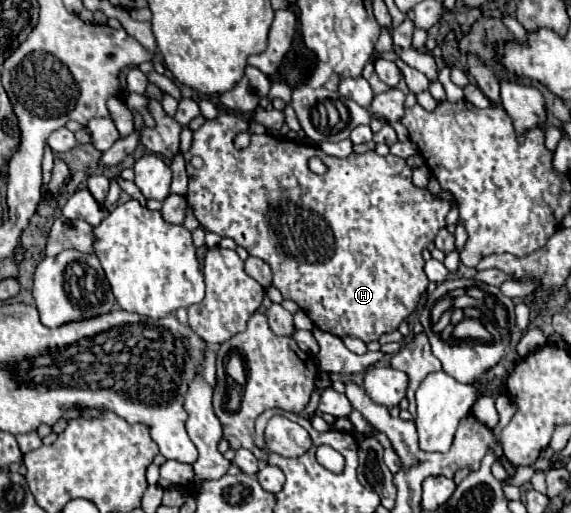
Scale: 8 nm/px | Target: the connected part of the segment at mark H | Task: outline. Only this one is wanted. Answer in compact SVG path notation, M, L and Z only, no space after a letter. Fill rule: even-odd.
M221 113L217 119L211 119L211 121L205 121L201 129L197 129L193 133L193 143L191 143L191 149L185 153L185 161L187 161L187 175L189 175L189 189L187 189L187 203L189 207L193 209L193 215L197 217L197 221L201 223L203 229L211 231L211 233L217 233L221 237L233 237L235 243L243 249L247 249L249 255L255 255L259 259L263 259L271 271L273 271L273 287L277 287L283 295L283 299L291 299L295 301L305 313L307 317L315 323L315 327L331 333L331 335L337 335L337 337L355 337L355 339L361 339L363 343L371 343L371 341L379 341L379 337L383 333L389 333L389 331L395 331L399 327L399 323L403 319L407 319L421 295L425 293L429 281L427 281L427 275L423 271L423 265L425 265L425 259L423 259L423 249L433 243L437 231L445 225L445 217L451 209L451 201L447 199L441 199L437 195L433 195L429 189L421 189L421 187L415 187L413 181L411 181L411 167L407 165L405 159L401 157L395 157L395 155L387 155L387 157L379 157L375 151L367 151L367 153L351 153L349 157L345 159L339 159L339 157L331 157L327 155L321 147L313 147L313 145L305 145L305 143L299 143L299 141L287 141L283 137L273 137L269 133L265 135L257 135L257 133L251 133L251 143L247 149L235 149L233 145L233 137L237 133L251 133L249 131L249 123L239 117L239 115L233 115L233 113ZM317 155L317 157L323 157L325 165L329 167L329 171L321 177L321 175L315 175L309 171L307 167L307 161ZM193 157L201 157L203 159L203 167L193 167L191 165L191 159Z

